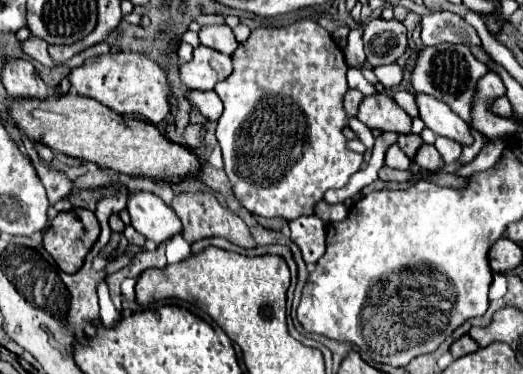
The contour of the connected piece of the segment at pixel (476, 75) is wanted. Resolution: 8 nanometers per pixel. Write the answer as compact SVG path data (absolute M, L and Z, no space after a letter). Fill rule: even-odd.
M437 44L431 48L423 48L421 56L417 58L417 66L413 70L413 88L415 90L435 90L437 100L455 108L455 112L471 122L471 98L475 94L477 80L487 72L485 64L479 64L471 50L463 44Z

